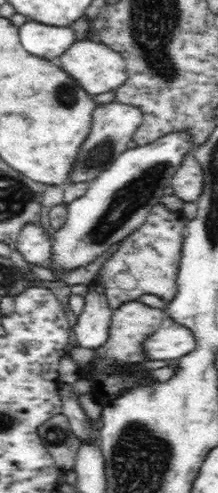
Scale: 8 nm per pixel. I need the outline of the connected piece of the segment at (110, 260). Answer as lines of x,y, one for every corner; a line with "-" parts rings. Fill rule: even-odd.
156,203
146,222
130,236
121,240
116,250
107,256
96,278
99,286
103,287
103,296
112,310
123,302
140,298
143,294
154,294
166,302
174,298
185,236
184,230
176,232
184,226
182,217
180,212
169,210
164,203

